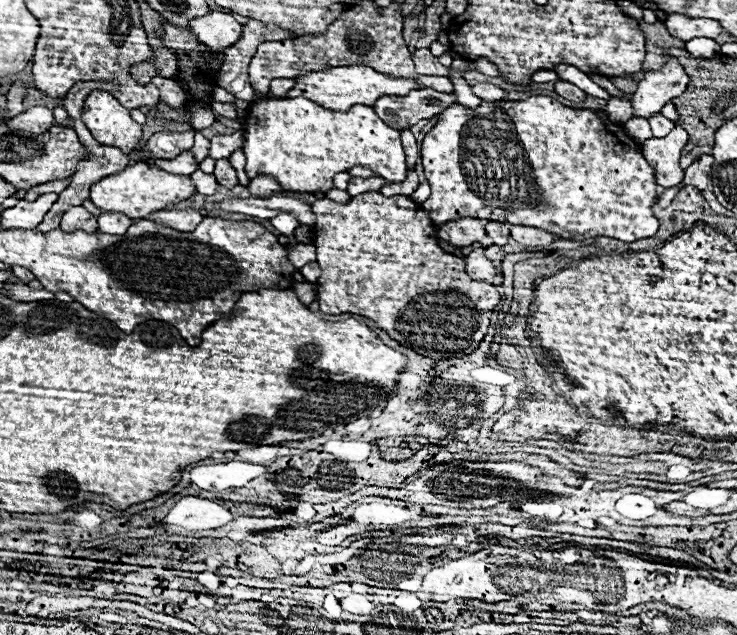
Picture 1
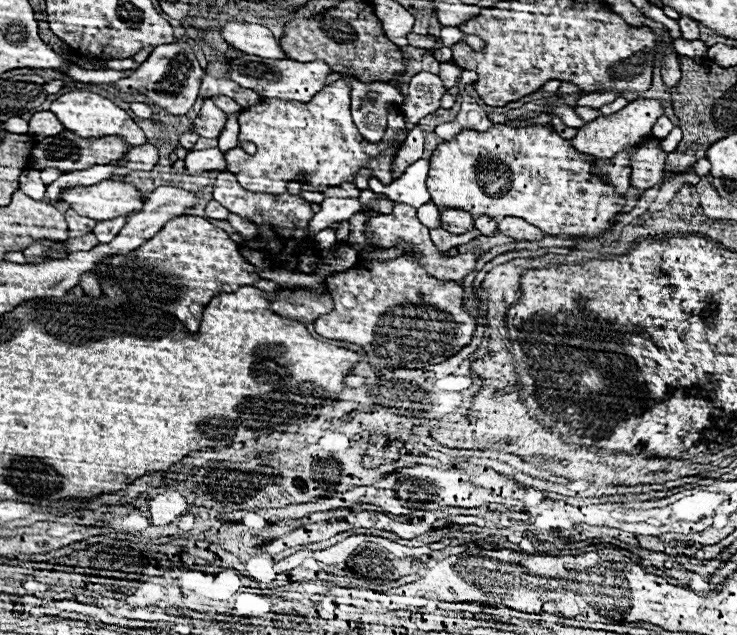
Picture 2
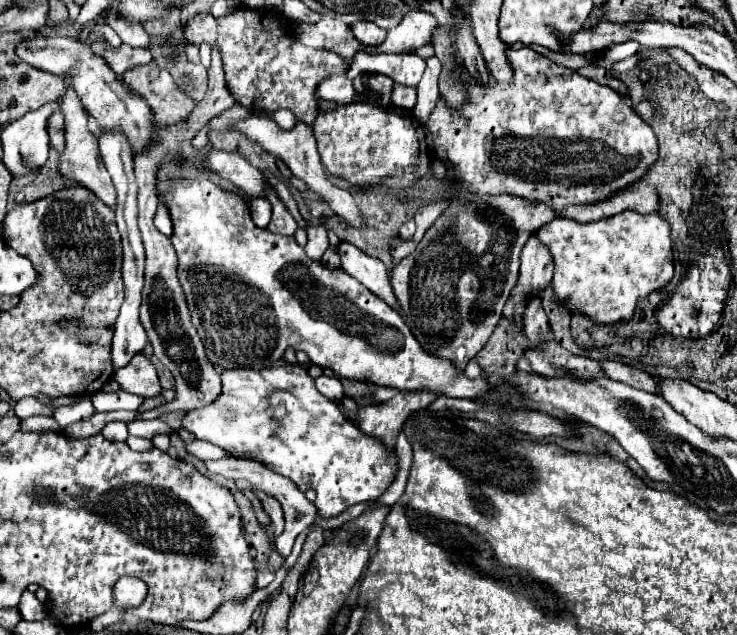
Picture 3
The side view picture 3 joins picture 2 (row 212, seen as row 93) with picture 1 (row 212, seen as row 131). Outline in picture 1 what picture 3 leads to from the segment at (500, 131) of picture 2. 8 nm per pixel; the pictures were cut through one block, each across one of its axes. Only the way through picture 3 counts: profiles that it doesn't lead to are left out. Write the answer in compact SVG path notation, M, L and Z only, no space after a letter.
M532 96L528 100L520 102L482 102L478 108L466 108L460 104L452 104L446 108L440 116L436 126L424 136L421 145L421 159L426 178L432 186L432 194L428 202L422 204L422 208L428 212L434 224L444 224L448 220L458 220L458 218L480 218L480 220L496 220L496 222L508 222L508 224L520 224L520 226L532 226L540 228L546 232L552 232L560 238L568 240L586 240L586 238L596 238L596 236L608 236L616 238L622 242L634 242L640 238L650 238L658 232L658 220L652 214L652 204L656 200L656 176L654 168L648 166L640 152L640 144L630 138L624 132L624 126L610 122L602 112L592 112L592 110L574 110L568 106L562 106L554 98L548 96Z

